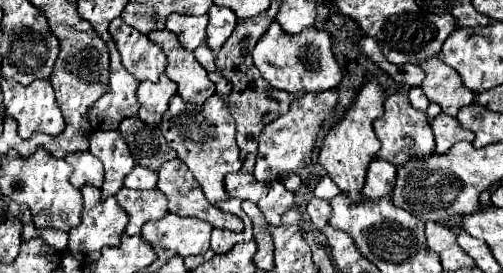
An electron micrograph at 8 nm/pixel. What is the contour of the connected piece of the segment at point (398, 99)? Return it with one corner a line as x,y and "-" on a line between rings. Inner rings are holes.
394,93
384,103
384,115
374,121
374,133
380,141
378,159
384,159
392,165
404,165
410,157
422,157
434,153
434,135
424,111
418,111
410,105
410,99
404,93

